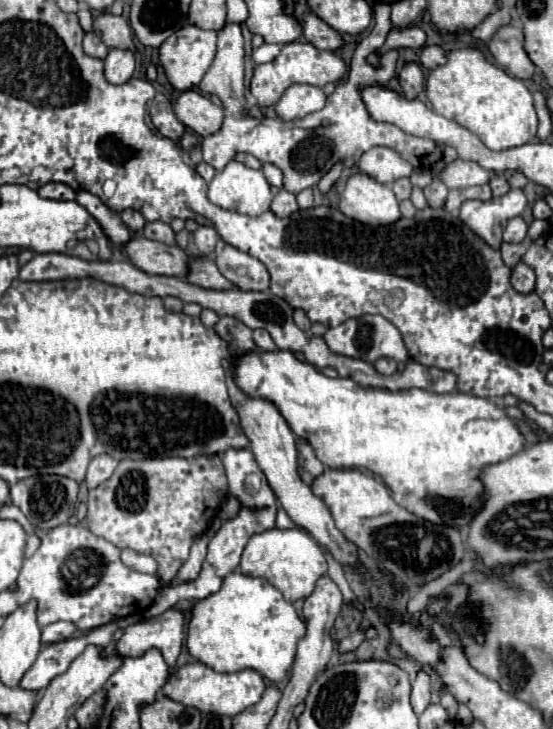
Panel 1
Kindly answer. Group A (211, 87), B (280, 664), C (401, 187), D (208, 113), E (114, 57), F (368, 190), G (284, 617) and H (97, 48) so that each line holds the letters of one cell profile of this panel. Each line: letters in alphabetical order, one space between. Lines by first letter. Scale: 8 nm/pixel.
A
B G
C
D
E
F
H

